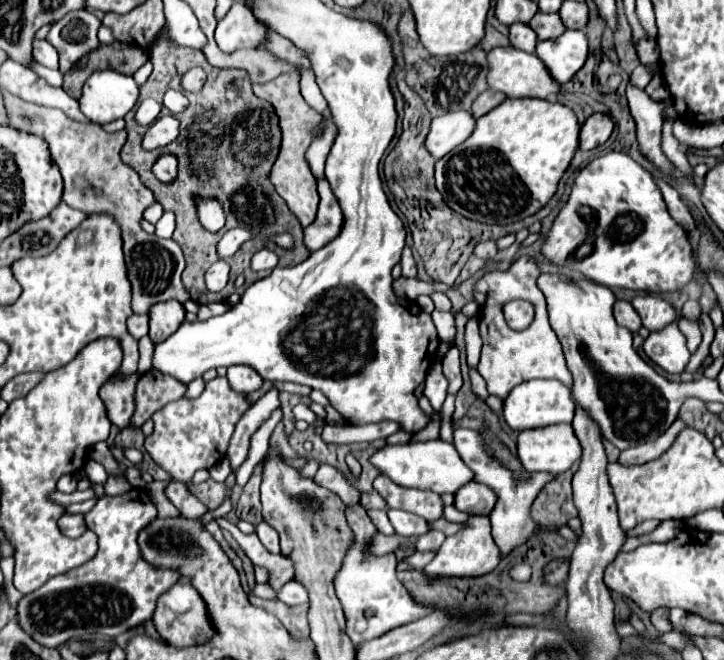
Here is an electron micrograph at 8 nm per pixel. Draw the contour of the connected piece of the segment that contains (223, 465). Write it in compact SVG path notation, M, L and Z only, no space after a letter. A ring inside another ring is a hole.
M224 458L223 460L225 461L219 462L216 467L212 467L212 469L208 470L211 478L214 479L214 481L216 482L223 483L226 477L228 477L230 473L232 473L232 469L230 469L231 466L229 460L227 458Z

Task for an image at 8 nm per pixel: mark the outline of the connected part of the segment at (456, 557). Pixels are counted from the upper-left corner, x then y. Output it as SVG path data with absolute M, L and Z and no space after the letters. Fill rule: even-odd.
M474 515L468 521L468 527L462 529L460 533L448 537L444 545L440 547L436 559L424 567L424 577L426 579L442 579L442 577L482 577L490 571L496 569L500 563L500 551L496 551L496 543L492 543L490 527L488 527L488 517L484 515Z

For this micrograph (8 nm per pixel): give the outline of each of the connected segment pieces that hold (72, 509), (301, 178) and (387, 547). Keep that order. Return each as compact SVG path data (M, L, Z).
M93 497L92 499L86 500L81 503L74 503L66 507L66 514L84 514L90 511L92 507L97 503L98 498Z
M298 73L280 75L268 83L254 85L254 95L270 101L274 105L274 109L280 117L280 127L282 127L282 147L280 147L280 155L272 167L270 183L274 185L276 193L286 201L286 205L292 209L292 213L300 219L302 227L308 227L316 219L318 191L316 191L316 177L312 175L312 171L304 159L304 153L310 147L312 131L322 121L322 115L318 111L314 111L300 95L300 75Z
M377 533L370 541L367 552L382 556L393 552L398 548L402 543L416 542L419 537L409 537L402 540L402 537L399 535L385 536L381 533Z

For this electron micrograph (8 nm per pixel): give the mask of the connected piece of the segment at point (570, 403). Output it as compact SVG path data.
M534 379L526 381L512 389L512 393L504 401L504 419L510 425L510 429L524 431L524 429L536 429L556 423L572 423L574 419L574 399L572 391L562 385L556 379Z

